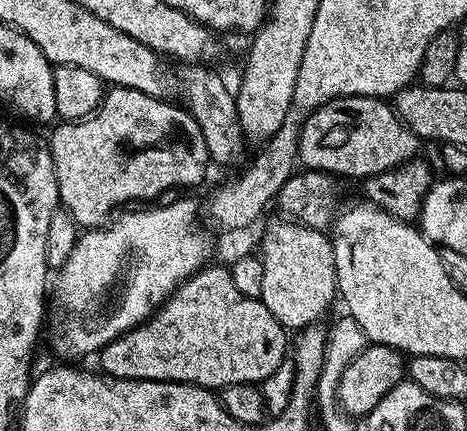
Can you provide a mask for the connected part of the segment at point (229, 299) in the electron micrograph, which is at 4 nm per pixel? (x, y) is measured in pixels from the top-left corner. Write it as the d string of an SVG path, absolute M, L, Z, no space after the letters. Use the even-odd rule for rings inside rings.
M205 267L184 282L168 298L167 304L142 325L109 342L97 353L99 365L111 379L124 381L185 381L201 385L212 391L222 391L229 385L263 383L279 368L289 353L288 330L265 307L258 297L246 297L233 287L230 272L226 268Z

